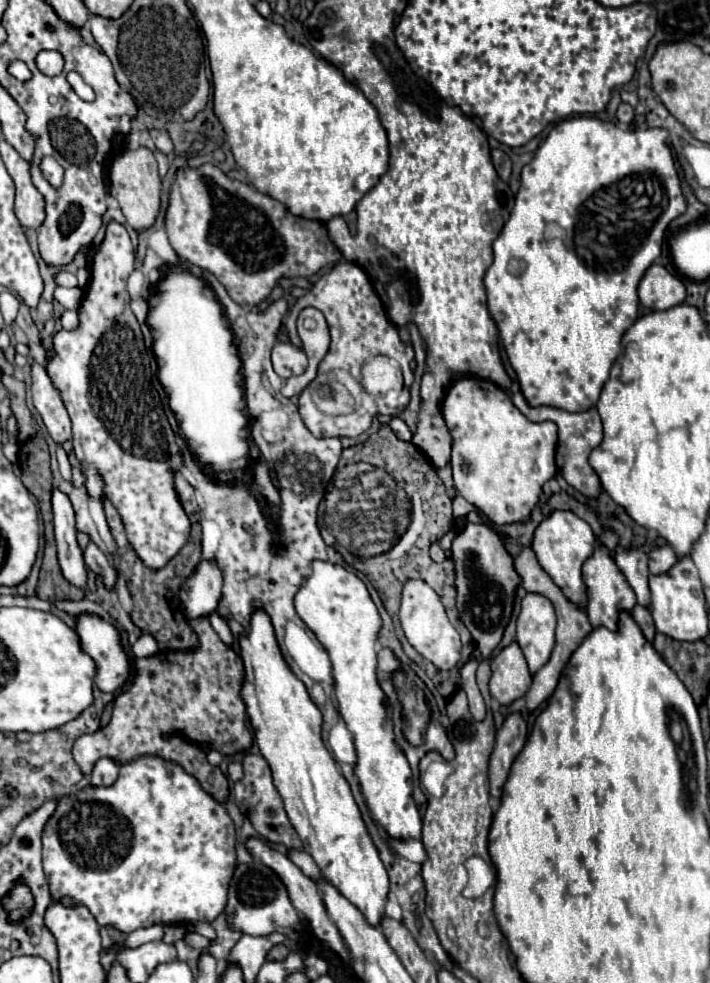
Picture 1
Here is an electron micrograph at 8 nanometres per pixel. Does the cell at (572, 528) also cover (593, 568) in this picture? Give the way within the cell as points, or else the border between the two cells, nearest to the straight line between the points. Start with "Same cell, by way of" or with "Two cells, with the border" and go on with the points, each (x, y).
Two cells, with the border (585, 608), (587, 595), (582, 577), (582, 565), (593, 554), (597, 544)

